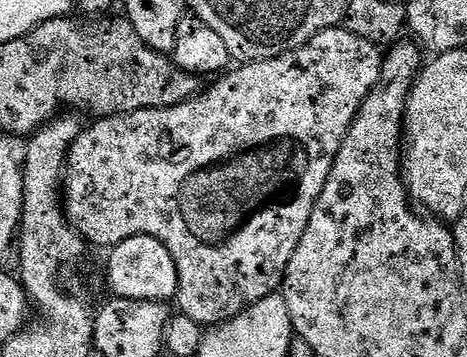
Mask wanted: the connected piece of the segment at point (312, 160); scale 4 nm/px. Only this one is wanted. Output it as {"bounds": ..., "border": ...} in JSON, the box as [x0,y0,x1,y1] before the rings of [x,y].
{"bounds":[64,26,383,326],"border":[[[339,26],[337,28],[329,28],[318,34],[316,38],[312,38],[309,43],[305,44],[303,47],[298,48],[294,52],[279,56],[277,60],[255,60],[253,62],[243,63],[241,66],[238,66],[235,72],[232,72],[233,70],[227,71],[225,75],[221,77],[223,80],[220,81],[219,84],[212,85],[207,92],[205,89],[201,94],[195,96],[194,99],[186,100],[183,104],[177,104],[172,108],[149,108],[148,110],[136,110],[135,112],[122,112],[118,116],[103,116],[95,119],[93,121],[95,124],[92,125],[91,128],[87,127],[81,135],[78,136],[77,140],[75,140],[73,147],[70,148],[70,154],[66,161],[66,171],[64,173],[64,207],[66,210],[66,217],[68,217],[74,229],[82,235],[83,240],[89,242],[91,245],[99,244],[100,247],[106,248],[105,250],[113,249],[114,245],[119,244],[120,241],[127,240],[133,236],[151,236],[160,242],[164,242],[164,246],[168,246],[168,250],[172,254],[172,258],[178,267],[178,294],[176,297],[176,304],[182,307],[180,308],[181,315],[195,320],[195,322],[201,326],[208,326],[208,324],[210,324],[209,326],[219,326],[225,324],[226,321],[233,319],[234,316],[240,315],[246,308],[250,308],[254,304],[260,302],[261,299],[268,298],[269,295],[277,293],[279,289],[283,287],[286,278],[284,261],[288,262],[294,257],[299,242],[304,238],[306,227],[312,218],[312,210],[320,198],[324,186],[327,184],[332,166],[335,164],[335,158],[337,158],[339,154],[340,146],[343,145],[343,140],[347,136],[347,132],[359,110],[362,108],[362,104],[367,100],[372,89],[379,83],[383,59],[383,51],[378,45],[368,42],[367,39],[360,38],[359,35],[352,34],[352,32],[346,30],[345,27]]]}

